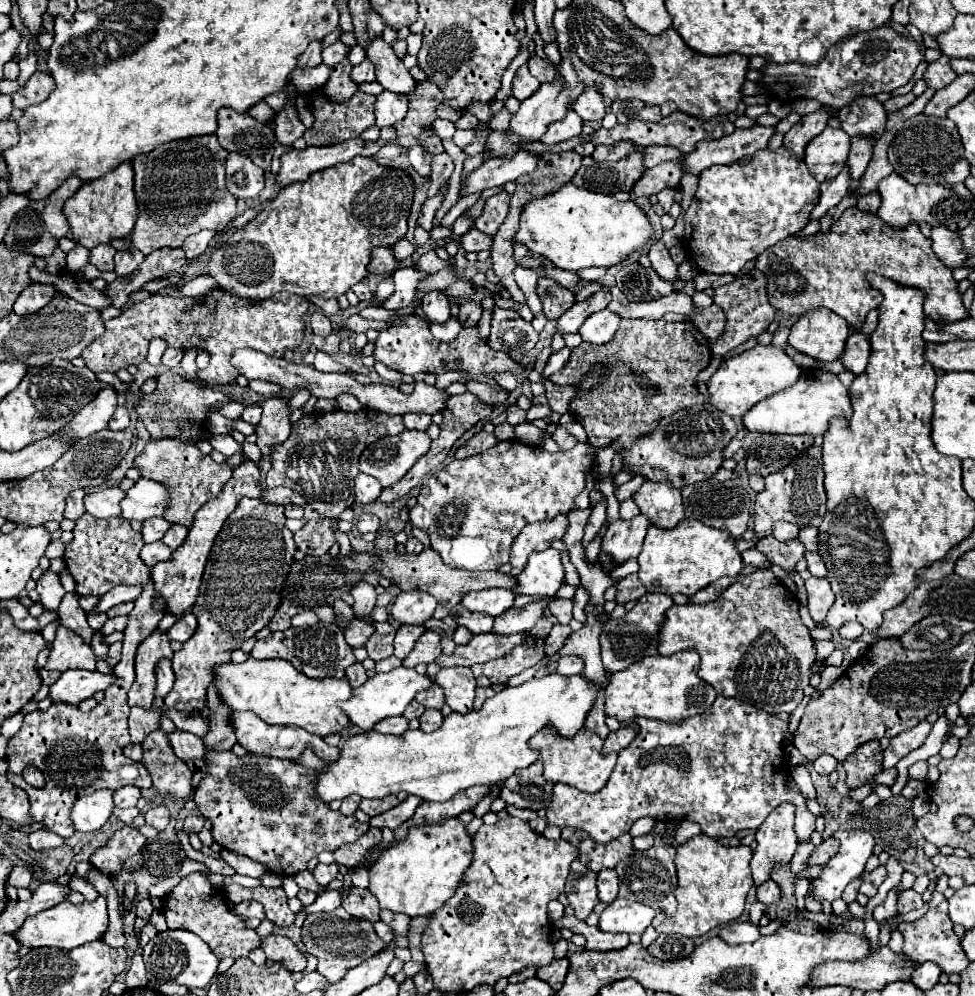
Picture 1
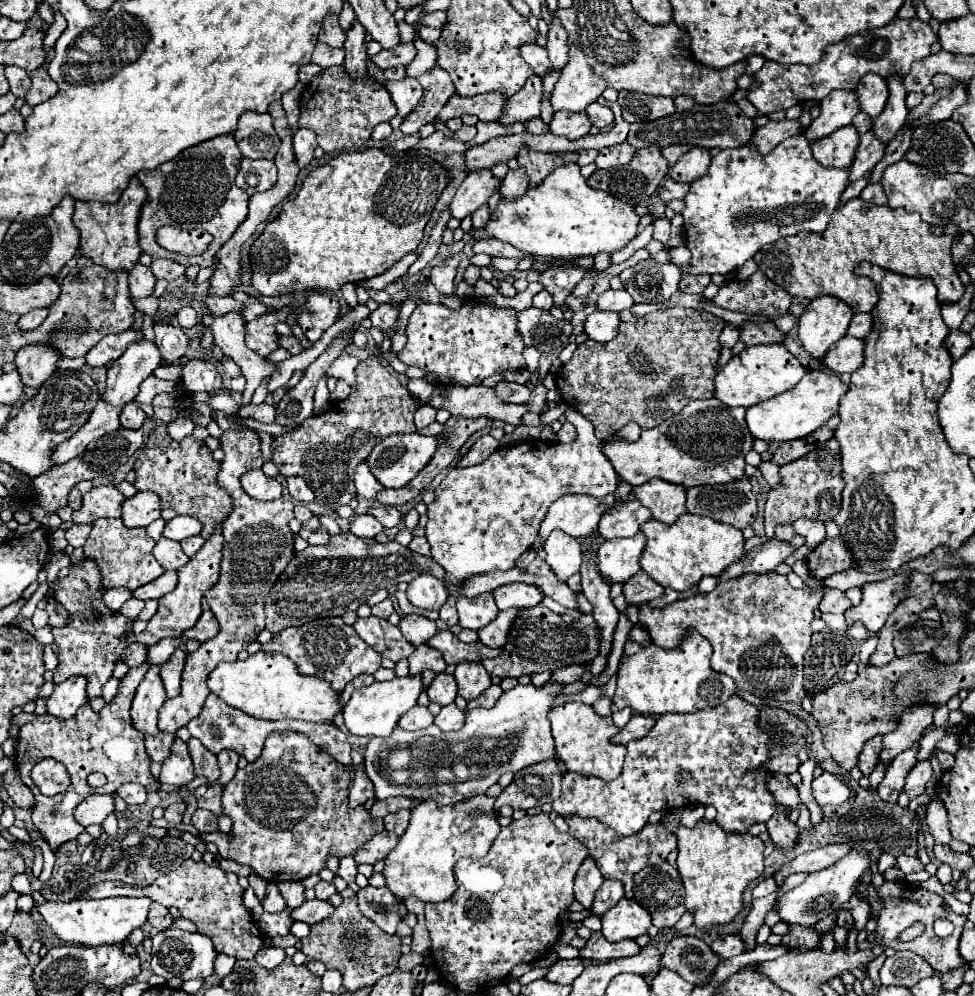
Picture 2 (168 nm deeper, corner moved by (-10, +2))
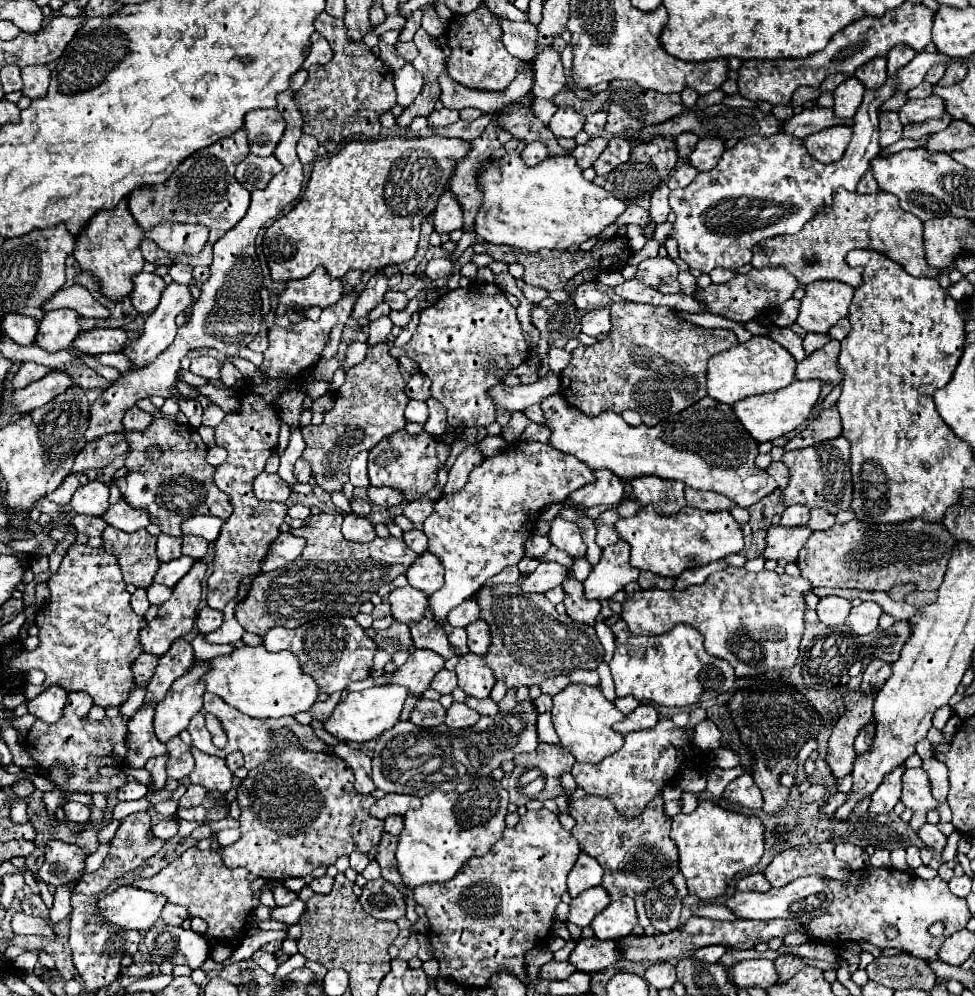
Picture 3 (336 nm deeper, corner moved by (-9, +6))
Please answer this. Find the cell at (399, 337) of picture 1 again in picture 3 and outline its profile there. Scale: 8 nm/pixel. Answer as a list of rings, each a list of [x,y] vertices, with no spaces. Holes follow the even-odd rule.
[[[472,283],[470,287],[458,287],[442,295],[434,305],[422,309],[412,339],[404,347],[390,347],[390,355],[396,359],[406,355],[418,363],[420,371],[432,381],[432,397],[446,407],[448,427],[452,431],[460,423],[464,423],[466,427],[472,425],[488,427],[490,423],[496,421],[496,409],[488,399],[486,391],[492,385],[502,383],[502,379],[508,375],[510,369],[518,367],[528,359],[528,345],[522,337],[520,321],[516,319],[516,307],[512,307],[506,301],[504,291],[496,285]]]

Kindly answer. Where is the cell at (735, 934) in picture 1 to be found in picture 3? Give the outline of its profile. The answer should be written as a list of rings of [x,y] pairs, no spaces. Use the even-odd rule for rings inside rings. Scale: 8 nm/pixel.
[[[710,945],[710,947],[702,947],[694,953],[696,959],[702,959],[702,961],[708,961],[708,963],[716,963],[728,949],[722,947],[722,945]]]

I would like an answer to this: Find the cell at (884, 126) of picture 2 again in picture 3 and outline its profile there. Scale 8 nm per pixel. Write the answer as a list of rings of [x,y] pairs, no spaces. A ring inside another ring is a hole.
[[[896,45],[896,47],[888,53],[888,57],[886,57],[886,61],[888,61],[888,77],[896,77],[896,73],[898,73],[904,65],[908,65],[914,57],[916,57],[916,51],[914,51],[914,49],[910,49],[910,47],[906,47],[906,45]]]

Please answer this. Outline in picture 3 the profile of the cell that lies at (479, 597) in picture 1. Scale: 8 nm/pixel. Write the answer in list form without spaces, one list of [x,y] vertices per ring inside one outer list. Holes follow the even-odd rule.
[[[542,561],[538,565],[538,569],[534,573],[530,573],[522,583],[520,583],[520,589],[522,591],[528,591],[528,593],[546,593],[548,589],[552,587],[558,587],[564,577],[568,575],[568,569],[558,565],[558,563],[548,563],[548,561]]]

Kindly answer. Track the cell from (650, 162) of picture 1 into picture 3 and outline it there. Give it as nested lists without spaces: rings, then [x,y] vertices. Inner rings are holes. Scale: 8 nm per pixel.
[[[694,133],[678,135],[678,137],[676,137],[676,151],[678,151],[678,157],[686,159],[686,157],[692,153],[692,149],[694,149],[696,141],[698,141],[698,137],[696,137]]]

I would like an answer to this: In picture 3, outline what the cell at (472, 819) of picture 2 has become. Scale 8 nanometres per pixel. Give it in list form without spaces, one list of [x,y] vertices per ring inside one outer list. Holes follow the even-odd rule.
[[[478,777],[464,783],[450,793],[432,791],[422,797],[420,809],[404,815],[404,831],[400,833],[396,849],[396,865],[408,895],[426,883],[450,881],[474,855],[484,855],[502,837],[506,829],[504,817],[508,807],[508,793],[500,781],[492,777]]]

